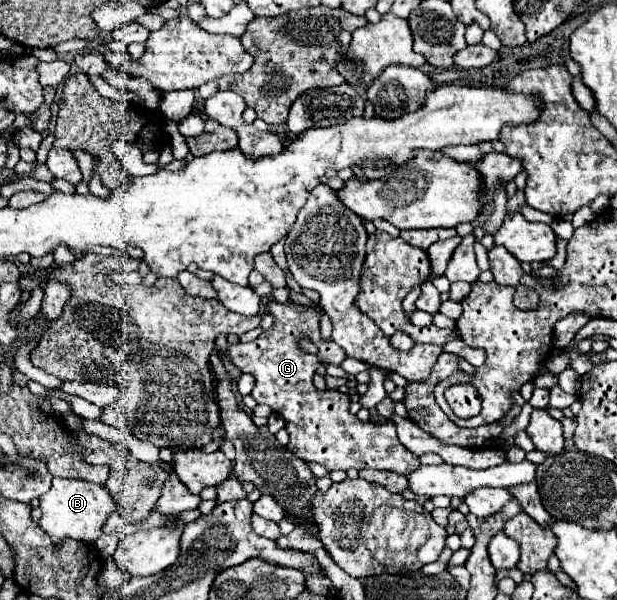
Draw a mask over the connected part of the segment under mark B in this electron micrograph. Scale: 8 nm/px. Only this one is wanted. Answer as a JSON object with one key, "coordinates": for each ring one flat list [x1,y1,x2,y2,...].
{"coordinates":[[54,478,52,488,40,496,40,528,52,538,52,542,62,542,64,538,74,538,80,542,96,542,102,534,102,526,106,518,114,512,116,502,110,490,102,484,72,480,72,478]]}

